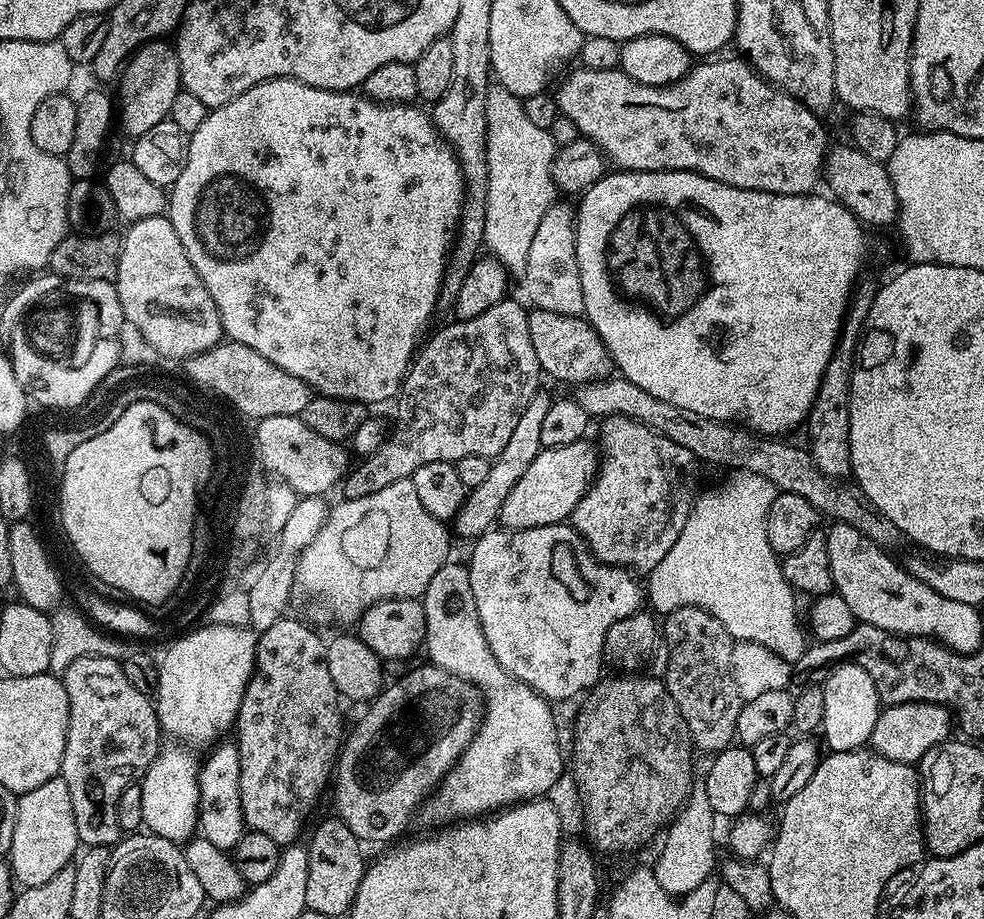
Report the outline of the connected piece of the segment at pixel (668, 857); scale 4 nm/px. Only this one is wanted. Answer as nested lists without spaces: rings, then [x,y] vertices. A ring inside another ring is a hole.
[[[706,790],[691,791],[687,802],[665,831],[662,848],[656,862],[652,864],[653,872],[662,890],[675,896],[683,896],[693,892],[713,875],[718,862],[714,844],[714,822],[716,815],[710,802],[707,801]]]

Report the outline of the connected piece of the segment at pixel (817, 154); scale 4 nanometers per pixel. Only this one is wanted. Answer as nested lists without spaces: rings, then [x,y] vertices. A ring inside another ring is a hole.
[[[720,58],[697,63],[681,80],[661,88],[646,86],[642,82],[634,82],[634,78],[630,78],[619,68],[594,70],[580,66],[577,67],[577,72],[569,71],[559,81],[559,84],[561,83],[560,89],[555,89],[554,92],[556,105],[560,107],[561,116],[570,118],[570,122],[574,122],[574,126],[580,131],[583,139],[594,141],[604,151],[604,155],[608,157],[609,161],[617,169],[625,172],[697,172],[706,178],[729,184],[735,188],[753,188],[759,192],[772,192],[775,196],[809,195],[815,189],[812,187],[818,182],[821,183],[824,158],[830,147],[828,136],[824,133],[824,124],[820,121],[823,119],[817,113],[811,112],[803,102],[794,99],[790,94],[786,94],[781,88],[777,88],[769,80],[764,79],[747,60],[743,58],[735,58],[736,60],[716,59]]]

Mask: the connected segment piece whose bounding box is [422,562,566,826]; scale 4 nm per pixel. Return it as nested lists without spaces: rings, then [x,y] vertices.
[[[449,562],[442,565],[437,574],[434,574],[430,578],[430,584],[427,586],[427,590],[424,591],[422,597],[422,603],[424,606],[424,613],[426,614],[426,634],[424,635],[425,651],[428,652],[427,659],[431,663],[435,664],[437,668],[452,672],[456,676],[461,676],[466,682],[470,682],[474,687],[480,689],[480,694],[484,698],[484,718],[480,721],[480,728],[474,734],[474,738],[470,742],[470,746],[466,746],[466,750],[456,759],[455,766],[445,774],[443,780],[436,785],[434,791],[425,799],[422,805],[422,813],[424,812],[424,820],[428,826],[447,826],[457,822],[463,822],[465,820],[471,820],[473,818],[483,818],[489,814],[495,814],[513,804],[519,804],[525,800],[535,800],[548,794],[548,791],[555,786],[560,780],[560,775],[565,775],[566,772],[566,752],[560,749],[560,732],[556,729],[556,716],[552,713],[553,705],[549,701],[545,700],[539,692],[535,692],[532,687],[524,680],[514,678],[508,673],[507,670],[502,667],[498,662],[498,658],[494,658],[492,653],[492,647],[490,647],[488,639],[482,633],[481,622],[477,616],[477,603],[474,602],[474,594],[470,585],[470,576],[467,565],[463,563],[455,564],[455,562]]]

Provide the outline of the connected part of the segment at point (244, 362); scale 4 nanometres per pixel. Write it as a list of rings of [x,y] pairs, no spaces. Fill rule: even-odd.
[[[230,339],[215,344],[210,350],[189,356],[183,361],[182,368],[198,387],[221,396],[242,415],[249,416],[252,422],[283,416],[300,417],[314,395],[311,386],[302,382],[302,378],[286,374],[282,366],[274,366],[274,362],[270,362],[270,358],[262,358],[258,350],[250,350],[250,346],[242,346],[242,342]]]

